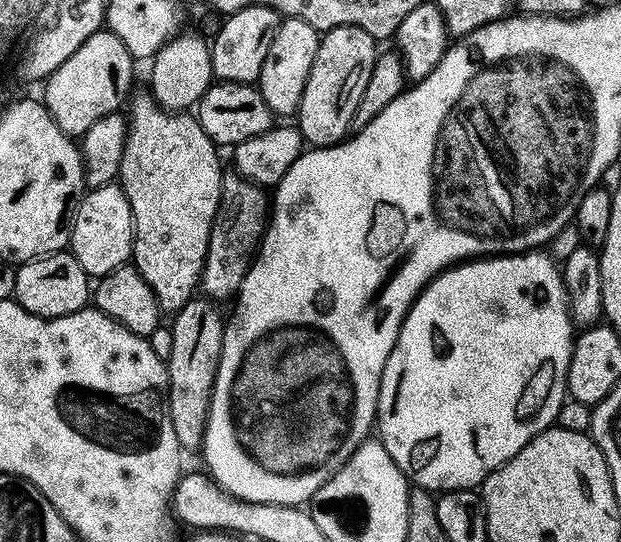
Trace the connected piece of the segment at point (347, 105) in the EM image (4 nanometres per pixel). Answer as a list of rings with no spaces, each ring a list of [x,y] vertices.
[[[340,26],[321,33],[316,62],[312,62],[312,74],[308,74],[308,86],[304,86],[304,98],[300,98],[296,113],[296,126],[310,148],[330,148],[347,139],[364,88],[376,72],[377,47],[374,36],[360,26]]]

